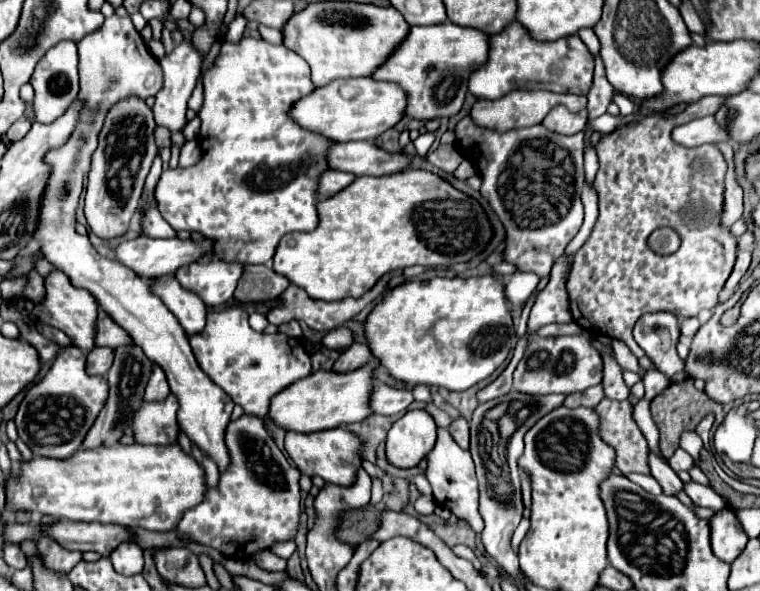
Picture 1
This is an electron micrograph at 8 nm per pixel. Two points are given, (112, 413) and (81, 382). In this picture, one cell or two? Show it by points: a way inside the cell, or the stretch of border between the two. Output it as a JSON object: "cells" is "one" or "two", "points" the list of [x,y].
{"cells":"two","points":[[82,447],[85,436],[87,436],[88,431],[99,417],[100,411],[104,408],[104,403],[107,403],[109,385],[106,377]]}

